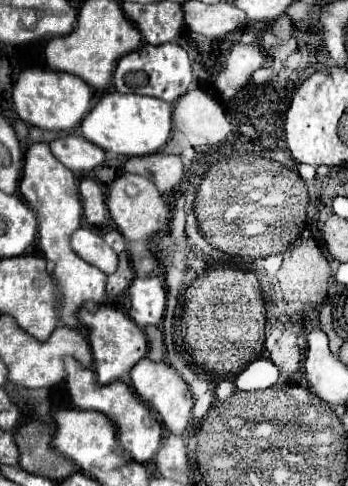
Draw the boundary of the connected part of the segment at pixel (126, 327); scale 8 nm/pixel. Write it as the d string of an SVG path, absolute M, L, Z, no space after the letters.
M102 303L96 305L96 311L88 311L86 307L78 309L78 321L88 329L88 339L90 339L90 347L92 347L92 355L94 355L94 371L96 371L96 379L98 383L106 385L112 383L120 377L124 377L126 373L130 373L130 369L146 355L148 351L148 341L144 331L120 309Z

